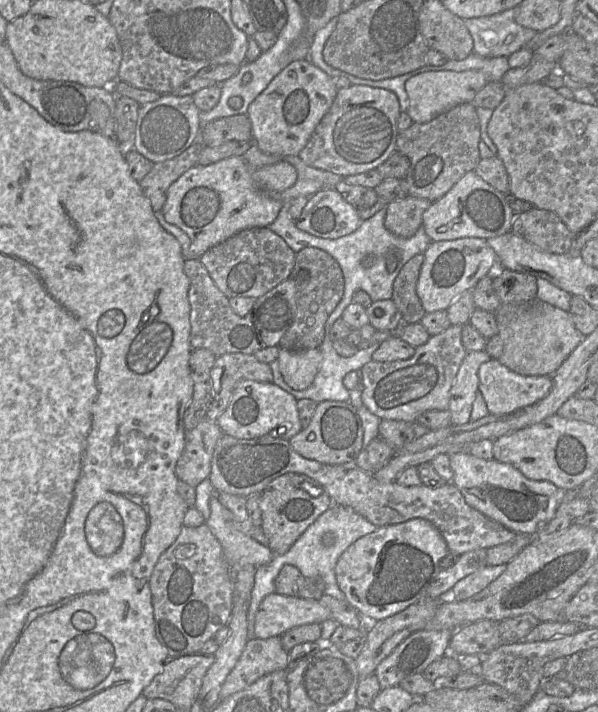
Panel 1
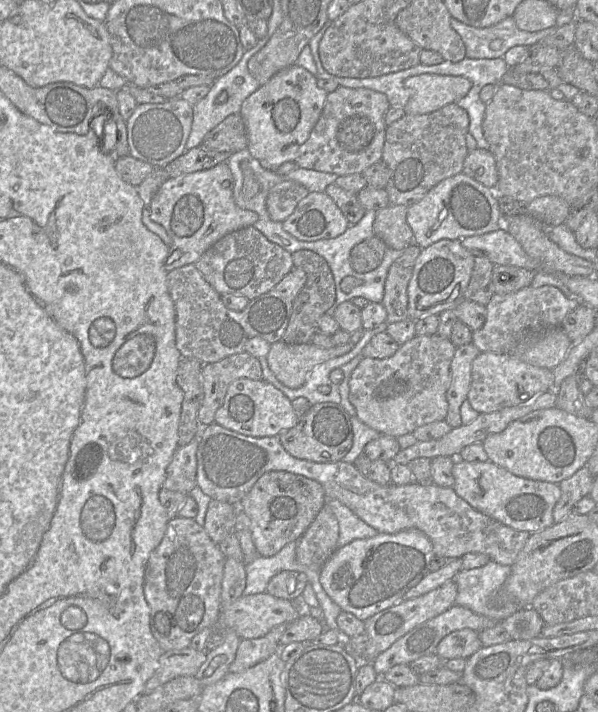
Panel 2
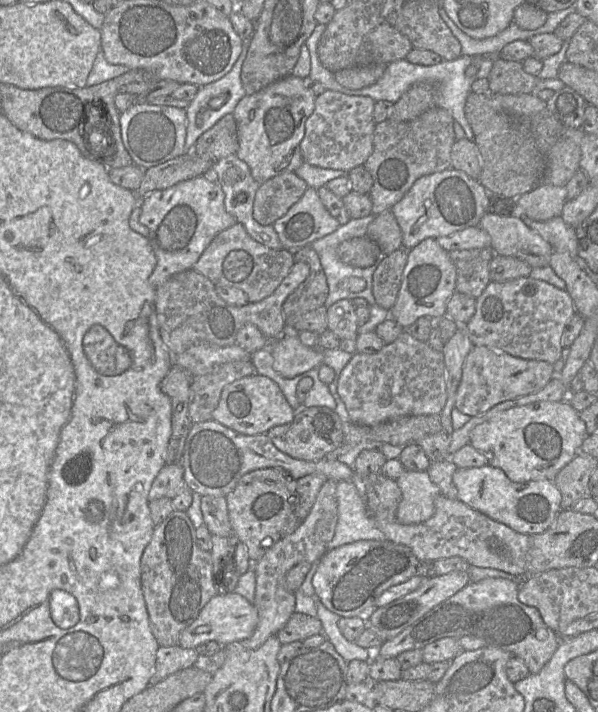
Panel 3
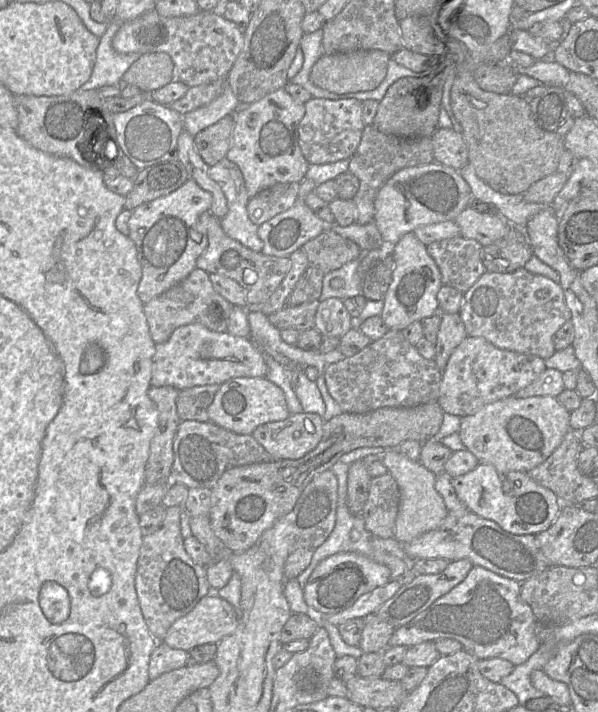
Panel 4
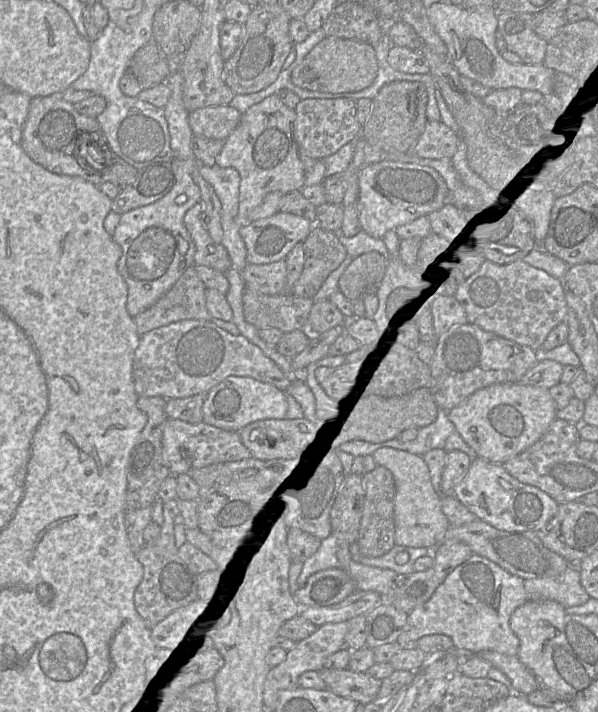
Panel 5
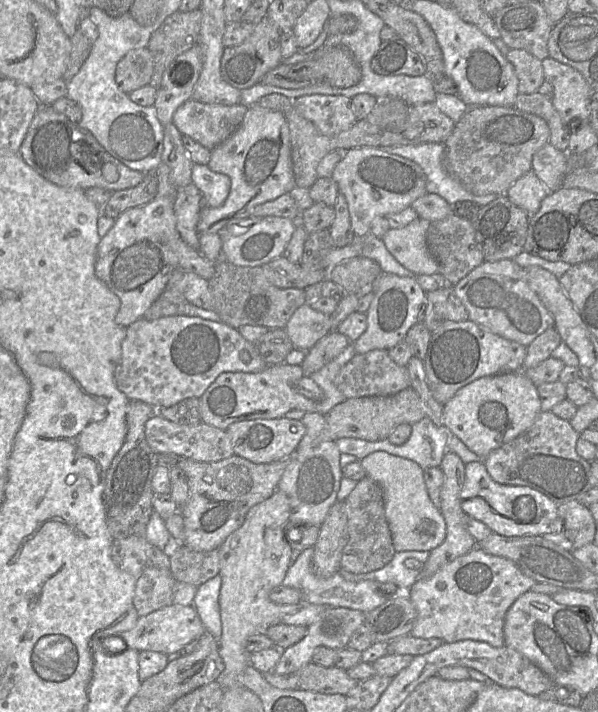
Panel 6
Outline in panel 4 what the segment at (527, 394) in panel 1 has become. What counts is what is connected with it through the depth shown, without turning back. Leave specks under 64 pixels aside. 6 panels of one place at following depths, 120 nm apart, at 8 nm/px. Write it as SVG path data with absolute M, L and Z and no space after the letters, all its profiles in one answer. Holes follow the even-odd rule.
M467 336L452 352L442 372L436 402L448 414L473 415L488 404L514 396L545 369L544 360L538 356L500 349L485 338Z

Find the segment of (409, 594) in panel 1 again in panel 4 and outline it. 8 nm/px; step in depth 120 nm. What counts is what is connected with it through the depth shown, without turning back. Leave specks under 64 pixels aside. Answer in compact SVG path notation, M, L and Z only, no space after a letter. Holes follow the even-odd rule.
M337 553L322 560L309 576L303 591L307 605L322 614L336 614L351 607L359 597L391 581L390 569L360 554Z

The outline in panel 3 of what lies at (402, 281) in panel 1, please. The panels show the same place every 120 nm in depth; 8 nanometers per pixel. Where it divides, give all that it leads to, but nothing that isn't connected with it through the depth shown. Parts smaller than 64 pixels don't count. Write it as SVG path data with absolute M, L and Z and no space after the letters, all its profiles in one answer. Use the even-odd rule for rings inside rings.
M402 246L386 255L373 273L373 296L377 305L388 311L396 302L410 251L411 249Z

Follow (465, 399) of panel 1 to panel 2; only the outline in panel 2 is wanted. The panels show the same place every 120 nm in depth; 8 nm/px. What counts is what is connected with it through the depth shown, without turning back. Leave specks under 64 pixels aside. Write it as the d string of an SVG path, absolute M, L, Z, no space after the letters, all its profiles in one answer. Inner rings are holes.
M473 343L456 347L451 361L451 380L446 392L448 411L444 419L452 428L462 425L460 407L470 388L472 362L480 353Z

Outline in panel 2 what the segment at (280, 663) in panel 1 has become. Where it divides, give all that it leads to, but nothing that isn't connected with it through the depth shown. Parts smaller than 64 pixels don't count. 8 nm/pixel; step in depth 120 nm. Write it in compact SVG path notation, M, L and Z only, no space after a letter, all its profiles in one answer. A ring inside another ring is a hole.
M290 623L280 624L260 638L241 639L229 673L243 672L278 653L280 638L289 625Z

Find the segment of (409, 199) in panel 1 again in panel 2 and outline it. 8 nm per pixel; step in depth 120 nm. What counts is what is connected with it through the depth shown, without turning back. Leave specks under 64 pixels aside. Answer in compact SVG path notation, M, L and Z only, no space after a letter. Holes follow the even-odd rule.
M388 205L377 211L374 234L392 249L404 250L414 242L412 229L407 222L407 211L408 206L405 205Z

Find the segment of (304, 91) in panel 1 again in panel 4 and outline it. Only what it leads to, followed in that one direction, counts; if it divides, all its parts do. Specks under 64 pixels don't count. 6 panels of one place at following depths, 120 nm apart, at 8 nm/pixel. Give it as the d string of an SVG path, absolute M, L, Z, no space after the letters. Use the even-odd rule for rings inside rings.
M284 88L266 94L233 114L230 148L225 156L242 172L248 197L278 183L301 182L309 163L298 144L298 126L305 114L304 103L296 101Z

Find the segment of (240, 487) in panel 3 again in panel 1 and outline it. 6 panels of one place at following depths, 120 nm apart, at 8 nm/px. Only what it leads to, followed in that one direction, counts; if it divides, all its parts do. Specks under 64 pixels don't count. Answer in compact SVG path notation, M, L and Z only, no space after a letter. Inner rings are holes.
M288 472L273 479L261 492L261 528L275 555L286 553L300 535L334 502L316 480L302 473Z

